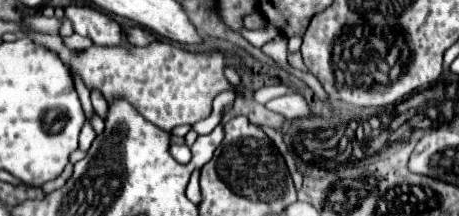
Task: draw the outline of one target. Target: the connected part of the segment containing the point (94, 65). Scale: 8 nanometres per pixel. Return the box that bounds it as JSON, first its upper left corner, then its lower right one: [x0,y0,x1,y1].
[31,33,239,131]

